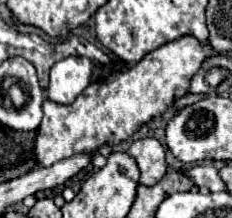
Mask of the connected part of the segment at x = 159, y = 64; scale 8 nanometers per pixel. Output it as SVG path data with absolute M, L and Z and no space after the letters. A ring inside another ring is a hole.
M180 36L152 50L132 68L114 72L104 82L92 82L72 104L58 104L46 98L42 104L44 118L36 136L36 160L40 166L52 166L74 154L94 152L102 144L120 144L150 118L172 106L174 98L186 94L192 76L210 56L216 56L210 40L200 42L196 36Z

